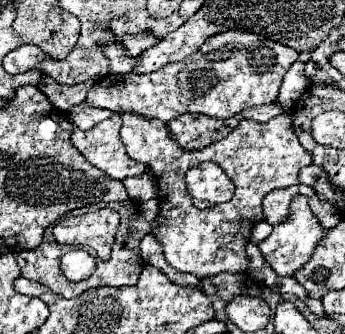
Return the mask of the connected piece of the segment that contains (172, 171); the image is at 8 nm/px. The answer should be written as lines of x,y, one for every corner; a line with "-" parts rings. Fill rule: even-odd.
121,115
121,119
121,141
129,157
147,163
157,179
159,215
151,223
151,233
161,241
169,265
177,271
193,273
199,279
217,273
243,273
249,267
245,247
251,229
265,219
261,209
263,197
273,189
297,185
299,169
313,163
311,155
299,143
289,115
277,115
267,123
241,121
225,139
191,153
181,151
181,147
169,139
165,123
149,123
147,119
137,119
137,115
-
201,161
217,163
231,177
235,193
225,205
211,209
193,207
185,187
185,173

